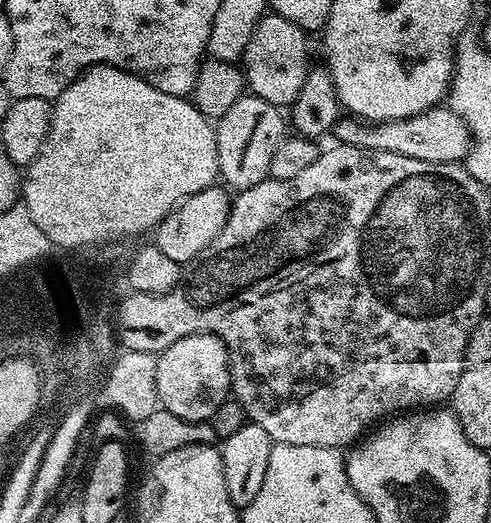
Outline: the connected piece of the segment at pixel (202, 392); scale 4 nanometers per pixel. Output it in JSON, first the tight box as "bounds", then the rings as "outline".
{"bounds":[156,335,232,423],"outline":[[[191,335],[182,337],[182,341],[174,341],[174,345],[159,352],[156,360],[156,388],[160,398],[159,406],[165,411],[174,413],[174,417],[182,417],[191,423],[202,423],[211,420],[212,415],[230,397],[232,378],[228,368],[228,346],[216,335]]]}

